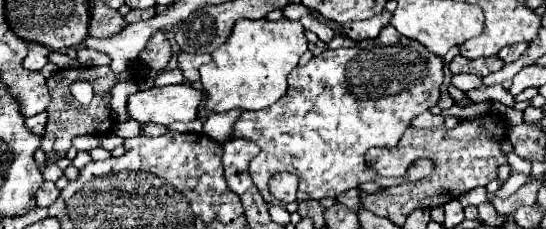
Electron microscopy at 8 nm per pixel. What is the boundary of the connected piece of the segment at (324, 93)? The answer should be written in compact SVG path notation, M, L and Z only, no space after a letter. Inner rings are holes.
M392 25L384 27L384 31L376 39L370 39L368 43L364 43L364 49L362 47L334 49L334 51L326 49L324 53L312 57L306 65L298 65L288 75L288 91L282 99L278 99L272 107L266 107L264 111L242 113L232 125L234 139L252 139L260 147L260 153L250 161L248 171L258 191L262 193L264 201L268 205L282 205L284 209L294 213L298 203L304 199L320 201L324 197L336 197L362 183L372 181L382 187L390 187L390 185L400 185L404 181L420 181L428 177L434 169L429 159L415 160L411 163L408 175L404 179L392 179L392 177L382 177L372 167L368 167L364 161L364 155L370 147L398 145L402 131L408 127L408 123L416 115L420 115L422 111L438 103L440 85L444 77L442 67L444 67L442 57L432 55L426 47L420 47L420 43L406 39ZM280 171L294 173L300 179L296 203L284 205L268 191L268 179Z

